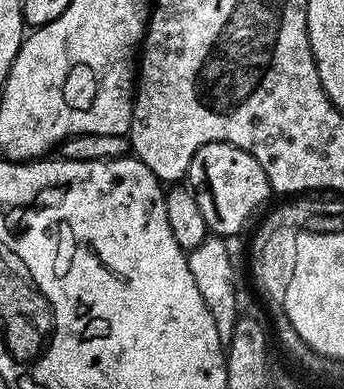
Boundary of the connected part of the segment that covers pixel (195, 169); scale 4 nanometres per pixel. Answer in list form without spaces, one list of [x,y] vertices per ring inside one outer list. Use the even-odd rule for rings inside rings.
[[[208,143],[200,147],[189,162],[187,186],[195,201],[199,201],[199,210],[203,212],[203,221],[207,221],[210,232],[222,237],[239,234],[253,210],[271,198],[263,165],[259,165],[251,153],[230,143]]]

